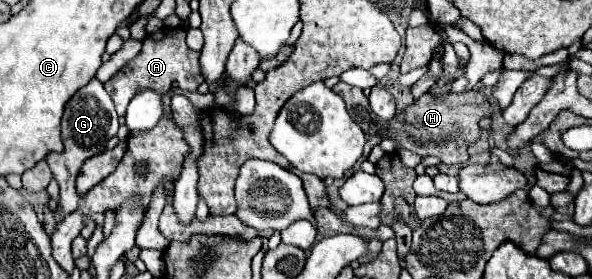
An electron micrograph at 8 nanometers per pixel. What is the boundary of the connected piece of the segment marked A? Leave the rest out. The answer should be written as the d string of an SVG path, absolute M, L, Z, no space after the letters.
M161 29L143 39L143 51L105 83L105 91L111 95L117 113L125 115L129 101L139 91L153 89L155 93L165 95L175 81L177 87L185 91L195 91L205 81L199 65L199 51L193 51L185 45L185 29Z

